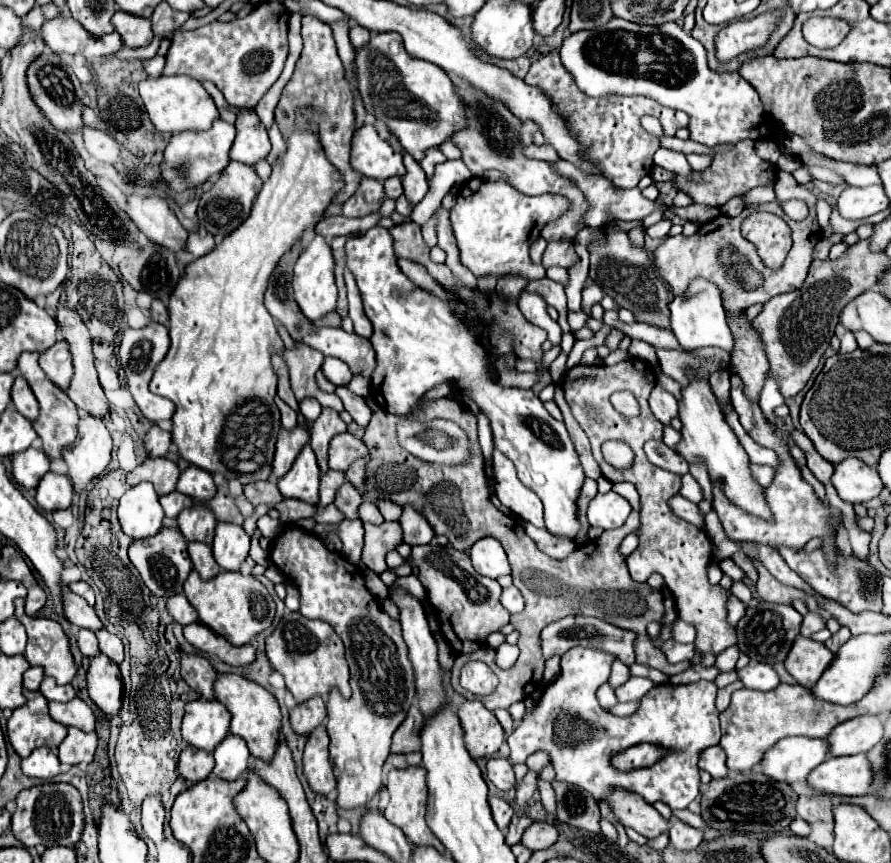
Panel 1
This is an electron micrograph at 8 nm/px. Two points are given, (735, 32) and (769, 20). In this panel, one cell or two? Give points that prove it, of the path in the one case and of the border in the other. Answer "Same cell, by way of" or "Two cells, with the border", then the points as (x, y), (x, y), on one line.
Same cell, by way of (752, 27)

